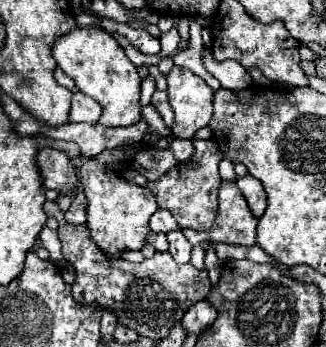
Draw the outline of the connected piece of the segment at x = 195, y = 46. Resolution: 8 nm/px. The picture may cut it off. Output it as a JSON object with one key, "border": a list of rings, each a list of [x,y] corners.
{"border":[[[195,16],[190,17],[190,40],[186,50],[178,52],[174,57],[174,65],[190,69],[194,74],[203,78],[211,90],[217,90],[221,84],[217,82],[217,78],[212,76],[204,67],[201,53],[204,48],[202,42],[202,27],[196,21]]]}

